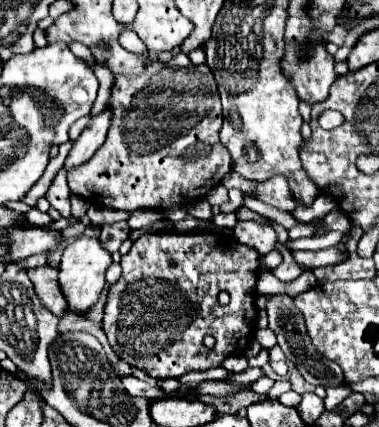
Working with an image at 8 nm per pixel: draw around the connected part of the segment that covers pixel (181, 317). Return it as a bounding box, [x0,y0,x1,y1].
[102,233,258,379]

